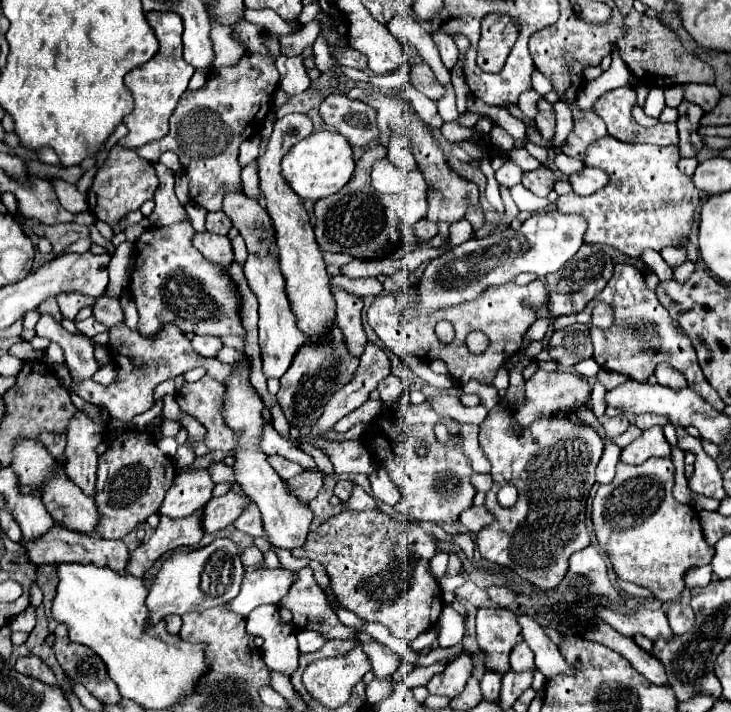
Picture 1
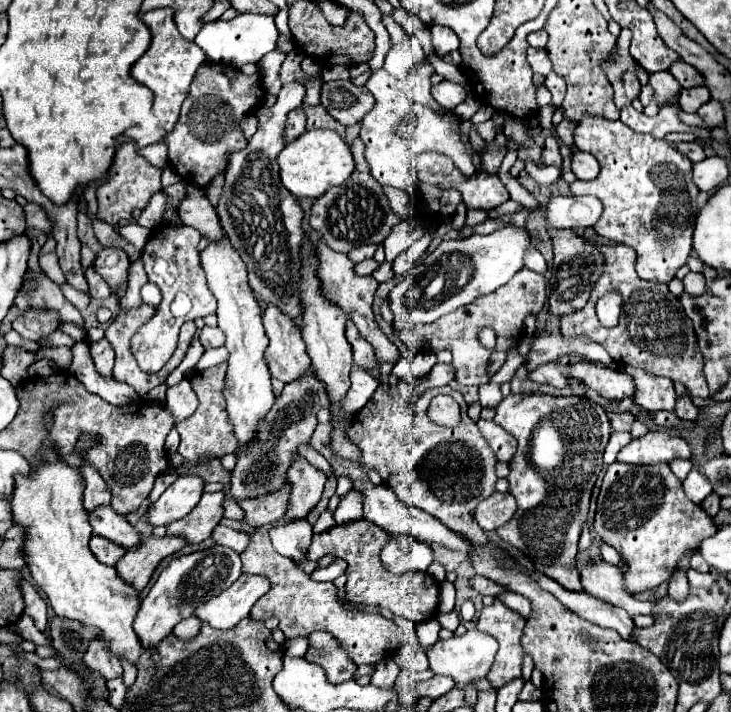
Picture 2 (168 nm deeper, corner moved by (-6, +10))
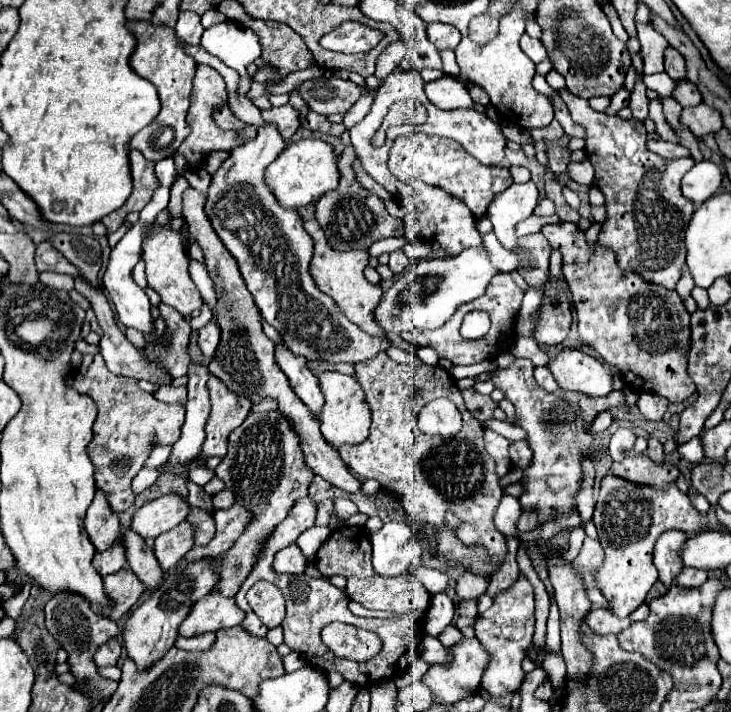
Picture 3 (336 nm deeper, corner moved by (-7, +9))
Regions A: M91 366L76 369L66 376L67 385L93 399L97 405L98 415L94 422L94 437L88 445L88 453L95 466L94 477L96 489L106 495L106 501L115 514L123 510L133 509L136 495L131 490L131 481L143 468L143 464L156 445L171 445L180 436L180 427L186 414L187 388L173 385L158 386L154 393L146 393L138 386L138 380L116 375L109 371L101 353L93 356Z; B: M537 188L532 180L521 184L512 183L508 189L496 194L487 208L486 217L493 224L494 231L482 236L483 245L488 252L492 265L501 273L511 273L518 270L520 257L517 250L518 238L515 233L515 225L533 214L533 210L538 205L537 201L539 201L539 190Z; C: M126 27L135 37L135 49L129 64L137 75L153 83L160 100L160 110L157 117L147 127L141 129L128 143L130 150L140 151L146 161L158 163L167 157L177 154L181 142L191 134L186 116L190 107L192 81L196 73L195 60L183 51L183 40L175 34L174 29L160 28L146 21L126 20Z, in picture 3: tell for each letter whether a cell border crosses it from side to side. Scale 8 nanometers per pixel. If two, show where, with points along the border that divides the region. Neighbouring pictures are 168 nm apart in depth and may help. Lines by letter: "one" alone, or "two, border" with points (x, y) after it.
A: two, border (151, 394), (165, 402), (181, 402), (183, 404)
B: two, border (494, 231), (495, 236), (508, 249), (517, 254)
C: one

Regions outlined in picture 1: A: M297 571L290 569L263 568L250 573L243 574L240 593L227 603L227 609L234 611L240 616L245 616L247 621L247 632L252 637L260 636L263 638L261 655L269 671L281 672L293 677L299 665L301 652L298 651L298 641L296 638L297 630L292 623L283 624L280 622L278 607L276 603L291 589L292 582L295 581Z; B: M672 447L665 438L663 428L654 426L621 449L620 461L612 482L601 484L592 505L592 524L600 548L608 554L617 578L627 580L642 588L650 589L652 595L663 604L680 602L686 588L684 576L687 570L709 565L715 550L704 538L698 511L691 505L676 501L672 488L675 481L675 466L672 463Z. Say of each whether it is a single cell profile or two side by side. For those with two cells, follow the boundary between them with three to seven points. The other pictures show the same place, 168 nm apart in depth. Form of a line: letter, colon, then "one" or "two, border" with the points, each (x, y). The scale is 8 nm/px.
A: two, border (274, 605), (272, 603), (263, 603), (257, 606), (247, 617)
B: two, border (669, 457), (652, 456), (640, 464), (628, 464), (620, 461)

